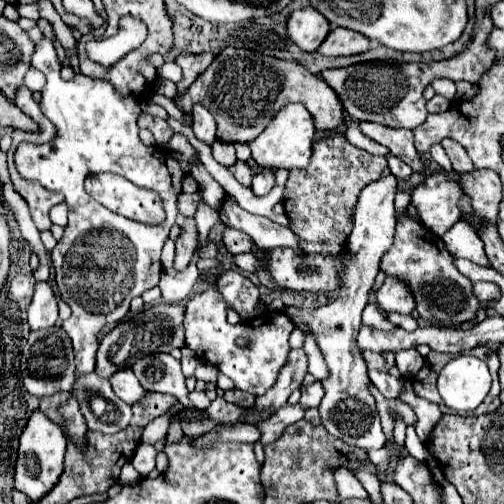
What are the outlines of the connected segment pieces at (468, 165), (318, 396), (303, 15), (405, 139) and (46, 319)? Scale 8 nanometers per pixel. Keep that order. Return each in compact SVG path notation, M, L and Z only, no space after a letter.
M444 139L444 141L442 141L442 147L444 147L444 151L448 153L448 157L450 157L450 161L452 161L452 169L454 169L456 173L466 173L466 171L472 171L472 169L474 169L468 153L464 151L464 147L462 147L460 143L456 143L456 141L452 141L452 139Z
M316 381L314 385L310 385L310 387L304 387L302 389L302 397L300 397L300 405L302 407L316 407L320 401L322 401L322 397L324 397L324 389L322 389L322 385Z
M312 7L292 11L286 23L286 35L302 49L316 51L320 43L326 39L330 31L330 23L320 17L320 13Z
M360 123L358 125L360 131L378 141L380 145L384 145L392 155L400 157L406 165L412 167L412 171L416 173L422 173L424 165L422 165L422 157L420 153L416 151L414 147L414 137L412 137L412 129L390 129L390 127L384 127L380 123Z
M36 283L32 303L28 307L28 325L32 331L38 331L42 327L52 327L58 319L58 305L54 299L54 291L44 283Z

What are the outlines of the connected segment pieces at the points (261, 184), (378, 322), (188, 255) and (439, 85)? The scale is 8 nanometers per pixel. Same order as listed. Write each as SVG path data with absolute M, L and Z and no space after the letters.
M262 171L252 177L252 193L258 197L270 193L272 187L274 187L274 173L272 171Z
M368 303L362 311L362 325L368 325L372 329L380 329L380 331L392 331L392 329L398 329L398 325L394 325L392 321L388 321L376 305Z
M188 219L182 227L180 237L176 239L176 257L174 257L174 269L184 271L192 259L194 247L196 247L196 223L194 219Z
M438 77L436 81L432 81L432 87L438 95L444 95L448 99L454 99L456 97L456 85L452 79L446 79L446 77Z

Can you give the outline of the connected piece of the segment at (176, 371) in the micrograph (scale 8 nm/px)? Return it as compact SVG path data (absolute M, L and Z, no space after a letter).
M156 353L142 357L132 365L134 375L140 379L144 389L158 391L158 393L170 393L178 401L186 401L188 389L186 379L180 369L180 361L174 359L168 353Z

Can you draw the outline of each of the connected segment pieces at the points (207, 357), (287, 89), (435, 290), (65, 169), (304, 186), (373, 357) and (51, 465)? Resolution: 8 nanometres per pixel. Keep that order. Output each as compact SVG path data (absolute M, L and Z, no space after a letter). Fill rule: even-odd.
M216 287L194 295L186 303L186 315L184 315L186 345L200 359L216 365L220 373L230 377L238 389L248 391L252 395L264 395L276 383L280 369L288 361L288 353L290 353L288 335L292 329L294 329L292 319L278 311L266 311L240 325L228 325L224 299ZM238 337L244 337L248 343L240 347L236 343Z
M226 47L216 55L212 65L204 73L204 81L198 79L188 89L188 97L194 103L202 103L214 117L220 129L220 141L224 143L250 143L270 123L272 115L288 103L302 103L310 113L316 129L334 131L342 123L342 105L336 93L316 75L294 61L274 59L256 51Z
M408 209L398 217L394 243L388 253L384 253L380 261L380 271L386 277L396 277L414 295L416 311L420 317L432 325L442 327L458 327L466 321L472 321L476 313L482 309L478 297L472 291L472 281L466 279L454 265L456 257L446 249L440 237L432 235L424 223L408 213Z
M42 39L36 45L36 51L32 55L32 67L40 69L46 75L46 85L42 89L42 99L40 107L42 113L54 123L56 127L56 137L48 143L36 145L36 143L20 143L14 161L16 169L24 179L36 179L42 187L62 193L68 205L68 225L64 229L62 239L54 247L52 255L52 265L56 269L56 285L62 295L62 299L70 305L72 315L62 323L64 331L70 335L72 345L74 345L74 355L76 355L76 373L92 373L96 371L96 351L100 345L100 333L104 327L116 327L120 319L128 313L130 301L138 295L142 295L146 289L158 285L160 273L162 273L162 263L160 263L160 251L162 245L176 221L178 215L178 195L182 193L182 183L186 179L186 173L180 167L180 161L166 149L166 147L146 147L140 137L138 137L138 125L136 119L140 115L140 105L136 97L120 97L108 81L102 79L90 79L86 75L76 75L70 81L64 81L60 77L60 61L56 55L56 49L52 41ZM92 173L118 173L122 177L128 177L132 183L150 187L160 193L164 199L164 209L166 209L166 219L162 225L148 227L138 221L126 219L122 215L116 215L108 211L104 205L94 201L86 191L84 191L84 179Z
M342 133L314 141L310 165L290 173L282 199L286 217L290 221L288 227L292 233L296 233L296 237L300 237L300 249L304 249L304 253L336 255L342 249L352 231L352 213L360 191L368 183L376 181L386 165L388 163L384 157L376 157L364 149L352 147Z
M364 351L364 359L368 369L376 369L382 373L388 373L394 367L394 355L392 353L372 353L372 351Z
M34 409L32 417L28 419L28 425L24 427L20 435L20 445L18 445L18 459L16 459L16 471L14 471L14 487L22 493L26 493L32 501L42 499L58 481L62 473L62 463L64 463L64 453L66 453L66 437L62 429L50 421L40 409Z

